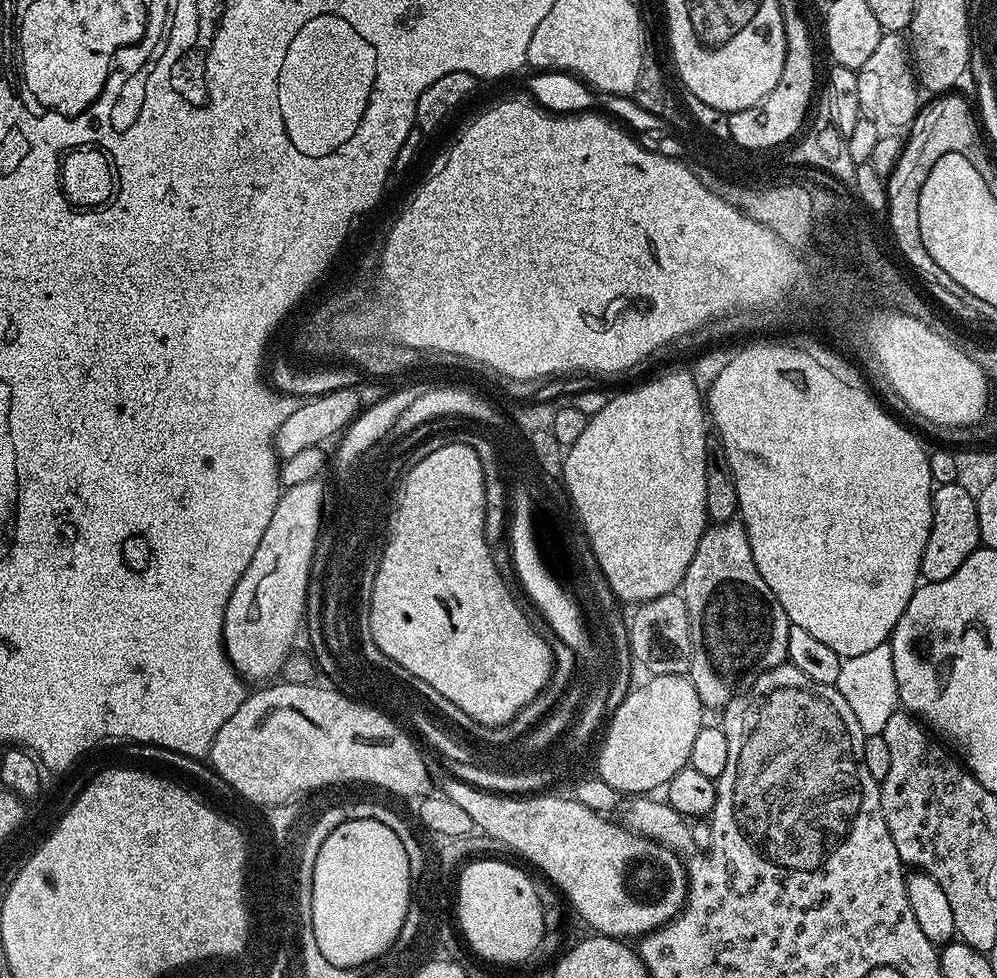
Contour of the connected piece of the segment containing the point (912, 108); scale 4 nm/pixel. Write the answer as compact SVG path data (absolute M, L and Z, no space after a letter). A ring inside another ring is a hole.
M883 33L877 49L870 58L857 69L858 98L861 113L881 125L892 126L894 130L909 127L920 109L917 81L910 67L910 48L907 39L901 33Z

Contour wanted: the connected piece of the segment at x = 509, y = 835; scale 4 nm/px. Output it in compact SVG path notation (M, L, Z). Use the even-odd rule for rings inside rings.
M448 778L448 790L442 794L446 798L450 798L450 802L454 802L465 811L470 817L470 822L477 829L480 828L487 839L495 842L497 845L505 844L508 848L513 848L520 856L525 856L530 863L536 868L541 868L550 879L551 883L555 885L557 889L566 897L570 903L576 907L576 912L585 920L586 923L592 927L593 933L602 936L614 936L617 938L639 938L652 932L656 928L662 927L663 924L668 924L677 916L682 909L684 909L684 902L688 899L688 870L683 859L679 860L677 853L668 845L660 843L658 840L652 840L649 836L641 836L639 832L632 831L631 828L624 827L623 823L610 820L607 815L590 810L586 806L582 806L582 802L578 802L575 798L569 798L568 800L564 796L544 796L546 794L523 794L523 795L507 795L497 794L495 792L488 792L486 789L480 789L474 787L472 784L467 784L464 781L458 779Z

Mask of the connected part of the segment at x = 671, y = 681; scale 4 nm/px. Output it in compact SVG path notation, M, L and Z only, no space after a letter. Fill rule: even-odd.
M653 675L641 688L633 687L611 713L612 721L608 720L606 724L608 733L604 732L602 736L604 745L599 745L594 756L595 775L606 782L606 786L614 786L614 790L621 794L652 794L655 788L663 789L670 778L678 774L678 770L689 767L690 750L694 747L694 738L698 738L698 730L705 723L704 715L704 703L698 698L698 690L694 690L687 675Z

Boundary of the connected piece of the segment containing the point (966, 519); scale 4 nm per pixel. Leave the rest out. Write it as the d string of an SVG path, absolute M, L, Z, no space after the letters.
M957 483L937 484L932 489L932 525L930 538L926 538L926 550L922 550L920 574L925 581L942 582L970 558L970 554L981 547L978 534L978 510L976 498Z

